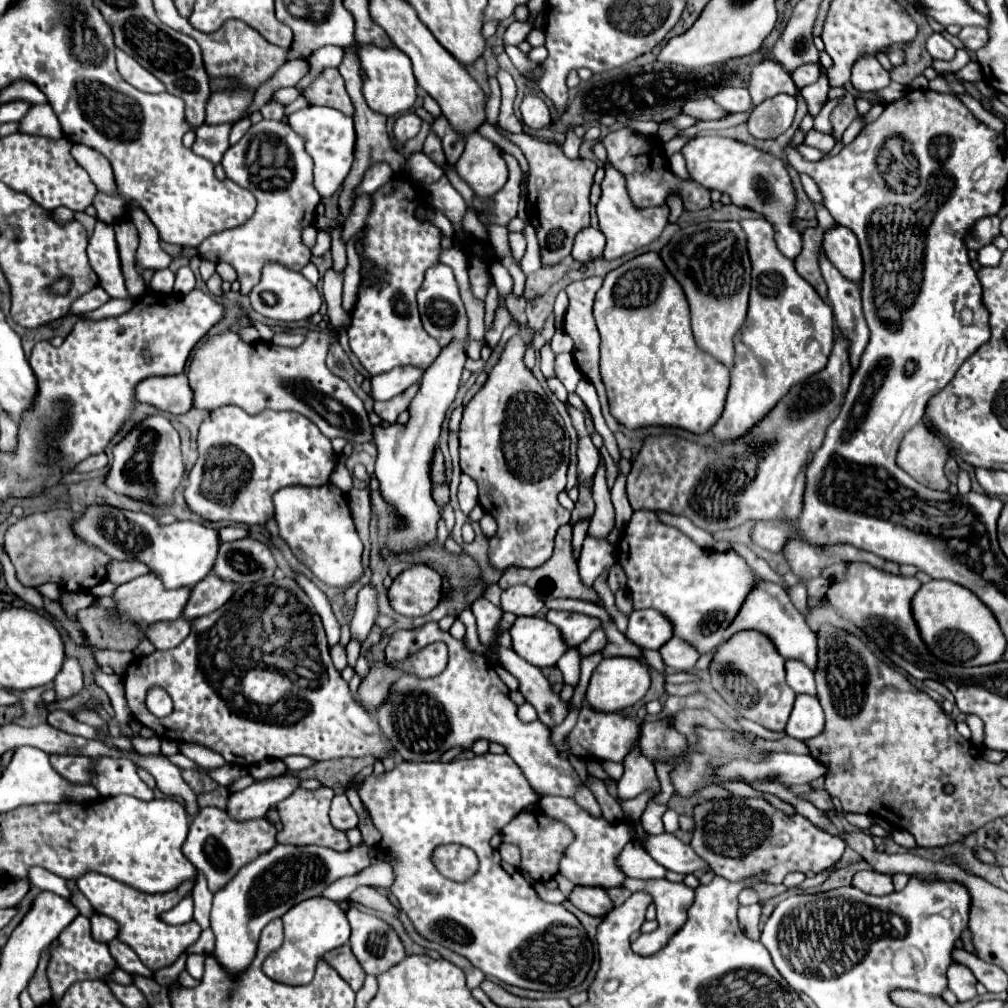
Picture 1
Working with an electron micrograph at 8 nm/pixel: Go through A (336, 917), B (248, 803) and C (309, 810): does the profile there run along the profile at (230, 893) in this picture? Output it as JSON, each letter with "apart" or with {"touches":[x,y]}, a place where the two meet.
{"A":{"touches":[301,901]},"B":"apart","C":{"touches":[318,845]}}

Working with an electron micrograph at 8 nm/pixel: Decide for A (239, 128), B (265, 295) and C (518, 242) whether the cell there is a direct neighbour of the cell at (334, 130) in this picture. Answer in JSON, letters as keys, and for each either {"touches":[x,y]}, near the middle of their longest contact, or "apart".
{"A":"apart","B":"apart","C":"apart"}

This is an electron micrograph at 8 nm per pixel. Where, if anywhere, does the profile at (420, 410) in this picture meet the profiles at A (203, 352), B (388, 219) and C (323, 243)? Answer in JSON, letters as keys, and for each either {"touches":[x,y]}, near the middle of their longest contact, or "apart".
{"A":{"touches":[373,434]},"B":{"touches":[434,360]},"C":"apart"}

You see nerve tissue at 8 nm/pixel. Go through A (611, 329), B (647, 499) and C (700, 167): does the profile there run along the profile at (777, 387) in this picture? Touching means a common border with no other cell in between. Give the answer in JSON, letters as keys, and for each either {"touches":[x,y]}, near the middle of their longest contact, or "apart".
{"A":{"touches":[725,401]},"B":{"touches":[782,398]},"C":{"touches":[775,239]}}

